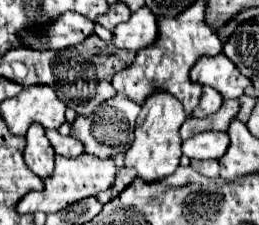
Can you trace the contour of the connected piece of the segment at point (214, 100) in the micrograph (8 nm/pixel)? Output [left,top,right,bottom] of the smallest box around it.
[192,87,222,117]

